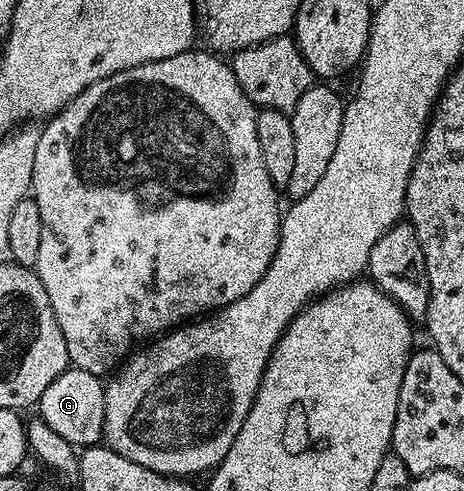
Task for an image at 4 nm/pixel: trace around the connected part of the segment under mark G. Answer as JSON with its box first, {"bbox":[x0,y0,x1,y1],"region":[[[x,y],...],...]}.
{"bbox":[36,369,106,447],"region":[[[65,369],[56,379],[52,379],[40,395],[36,413],[44,423],[52,427],[61,438],[66,439],[73,447],[89,447],[103,440],[104,431],[104,395],[106,386],[103,378],[92,375],[83,369]]]}

